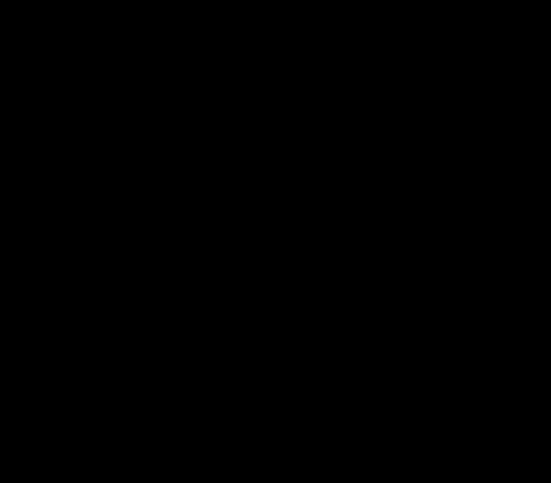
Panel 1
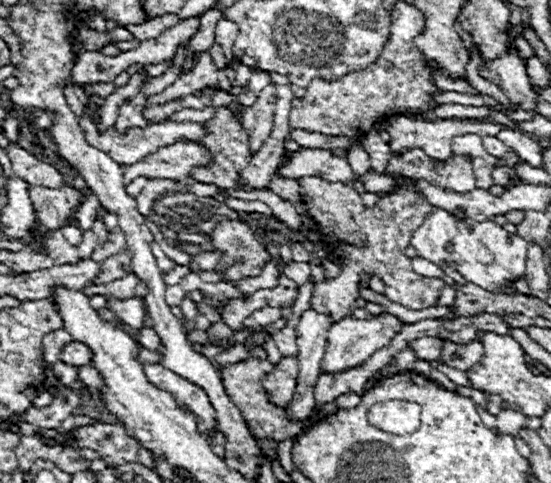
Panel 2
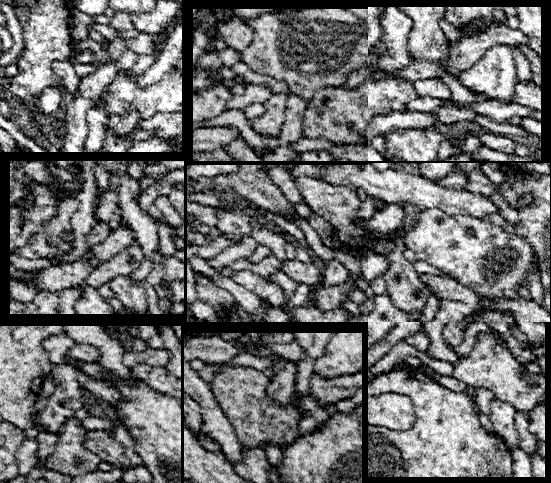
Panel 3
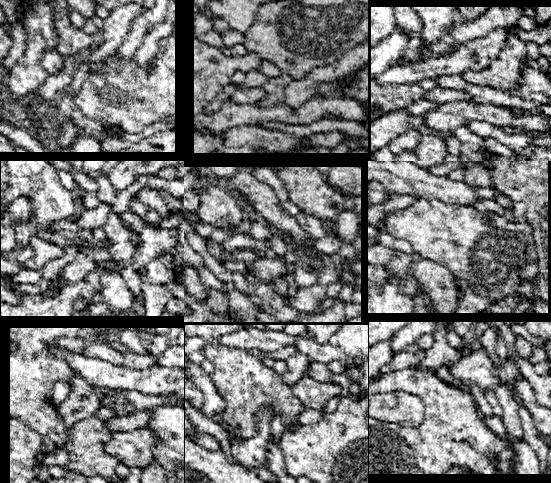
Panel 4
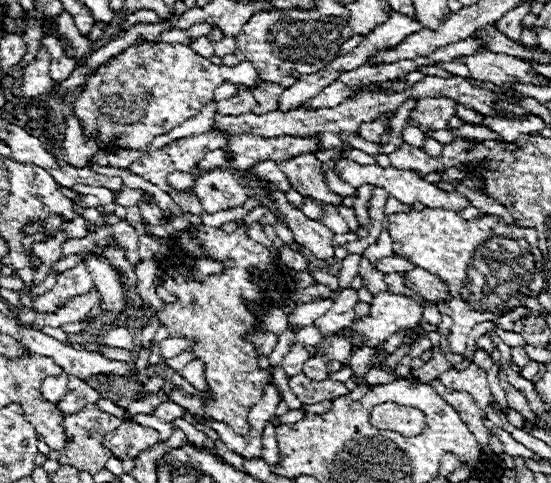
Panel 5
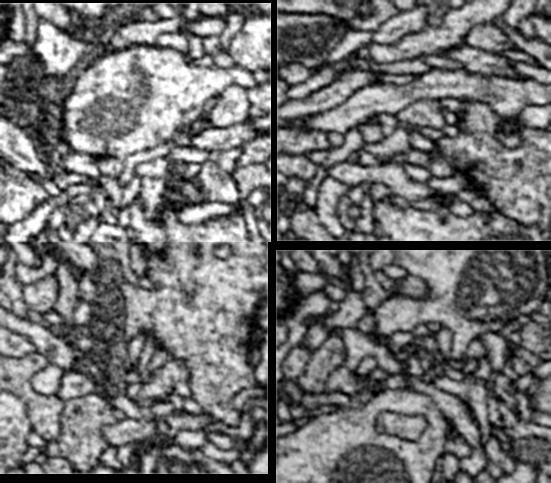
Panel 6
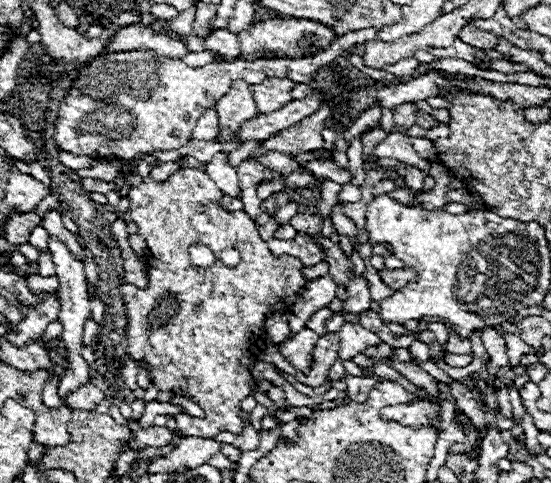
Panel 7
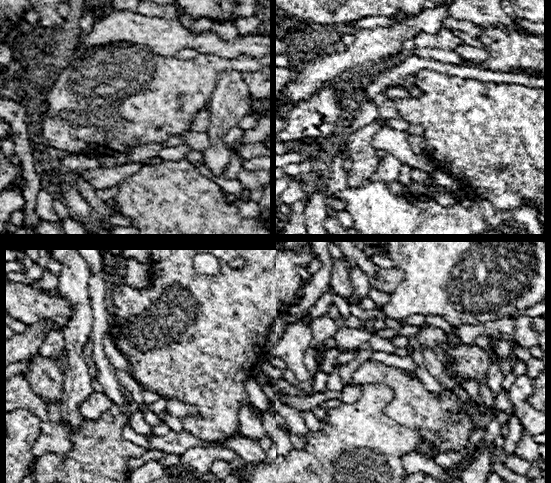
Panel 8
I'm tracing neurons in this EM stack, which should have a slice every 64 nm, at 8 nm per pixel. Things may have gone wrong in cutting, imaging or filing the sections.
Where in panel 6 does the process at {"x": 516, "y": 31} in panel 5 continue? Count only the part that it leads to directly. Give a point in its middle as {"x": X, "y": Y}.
{"x": 523, "y": 5}

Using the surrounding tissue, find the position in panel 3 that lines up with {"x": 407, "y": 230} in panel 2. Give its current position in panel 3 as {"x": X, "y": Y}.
{"x": 406, "y": 231}

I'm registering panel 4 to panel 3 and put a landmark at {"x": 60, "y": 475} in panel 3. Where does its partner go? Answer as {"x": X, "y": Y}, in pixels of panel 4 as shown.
{"x": 73, "y": 478}

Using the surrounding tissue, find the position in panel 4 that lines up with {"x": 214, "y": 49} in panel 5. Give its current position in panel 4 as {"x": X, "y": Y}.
{"x": 224, "y": 41}

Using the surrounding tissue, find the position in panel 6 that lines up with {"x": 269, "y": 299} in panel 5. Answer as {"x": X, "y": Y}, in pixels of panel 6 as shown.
{"x": 261, "y": 290}

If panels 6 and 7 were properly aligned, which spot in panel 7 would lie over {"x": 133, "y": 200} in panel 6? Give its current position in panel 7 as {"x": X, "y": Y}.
{"x": 138, "y": 197}

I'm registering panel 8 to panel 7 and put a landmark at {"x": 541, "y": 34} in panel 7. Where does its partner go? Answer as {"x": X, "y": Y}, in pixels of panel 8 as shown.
{"x": 534, "y": 26}

